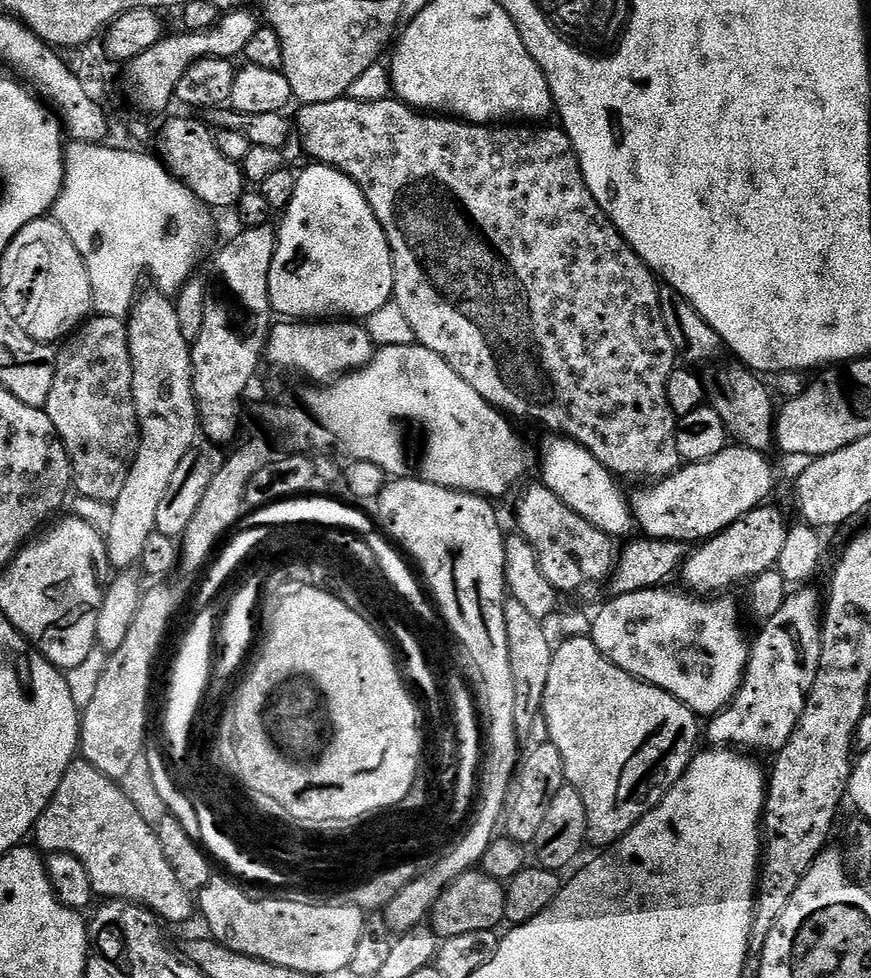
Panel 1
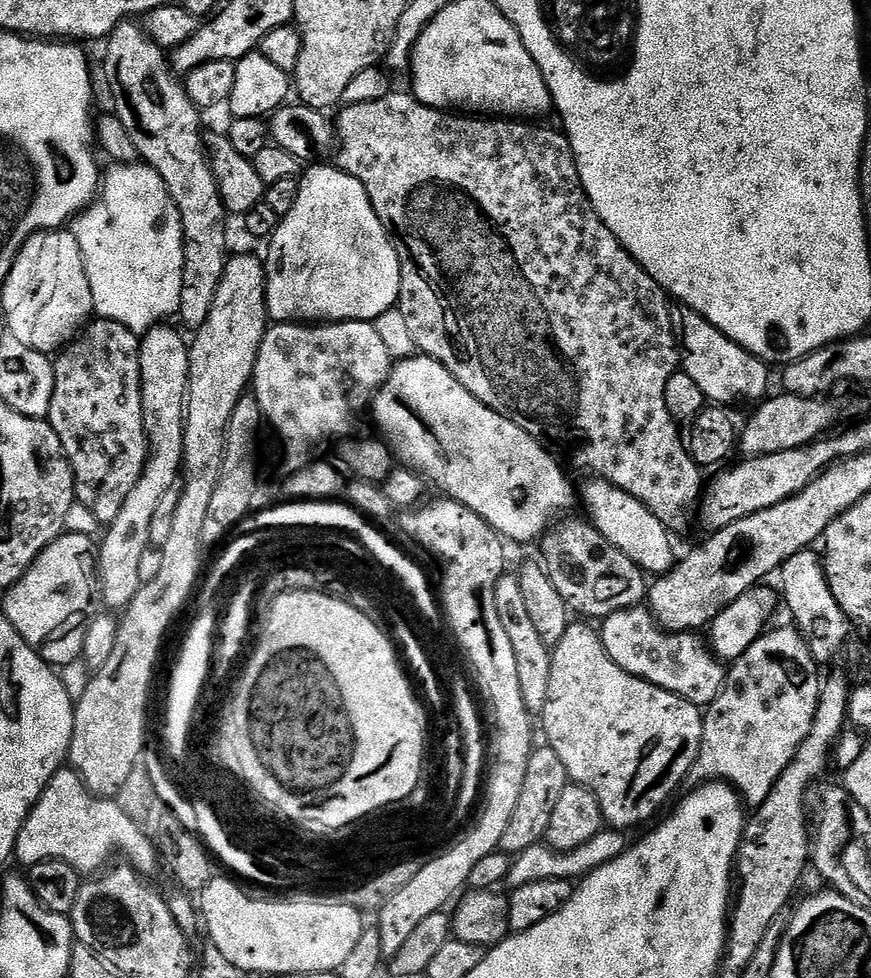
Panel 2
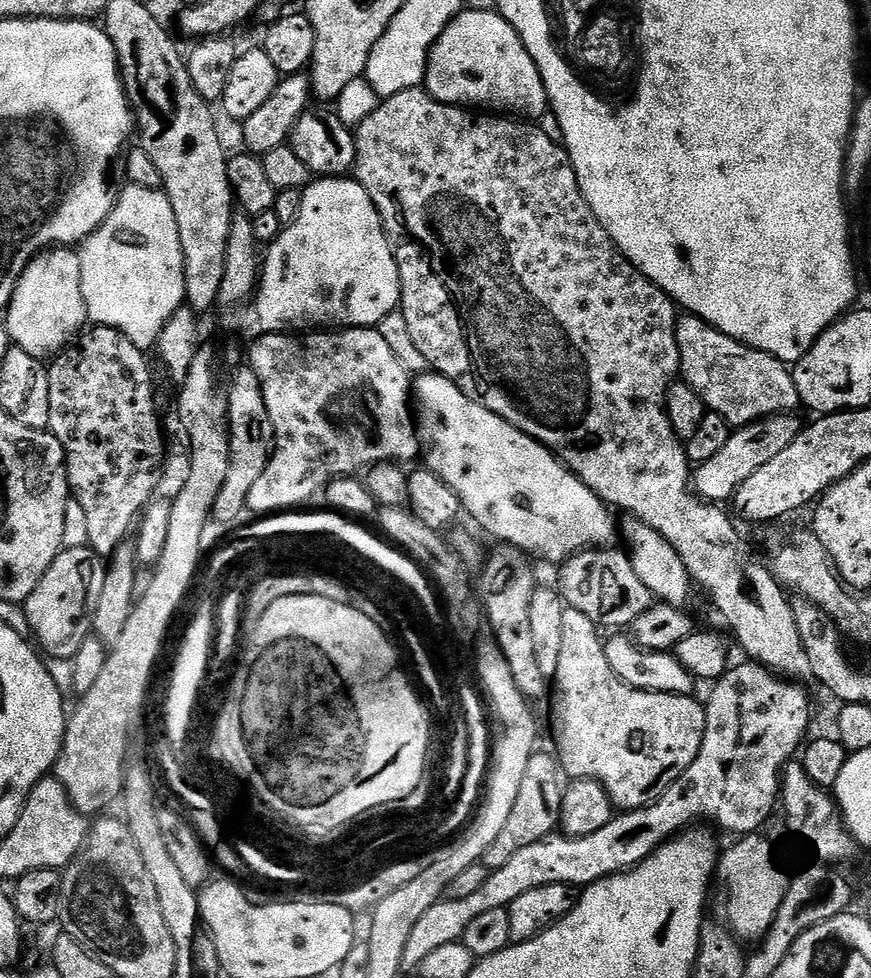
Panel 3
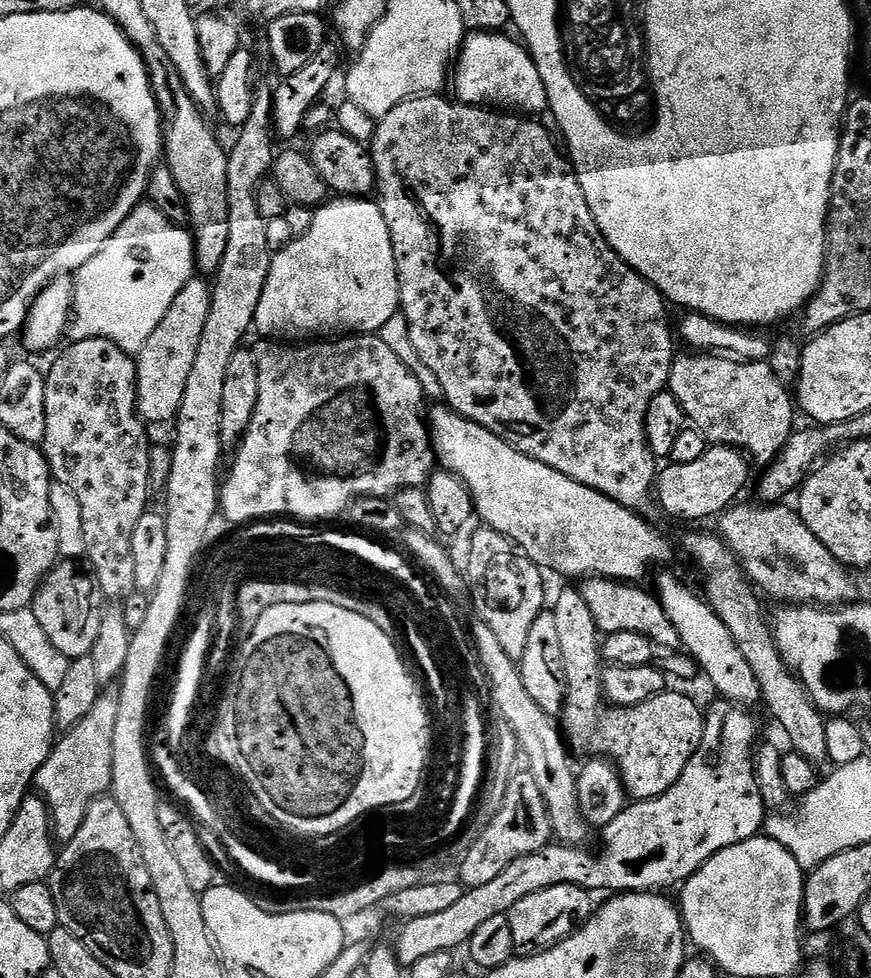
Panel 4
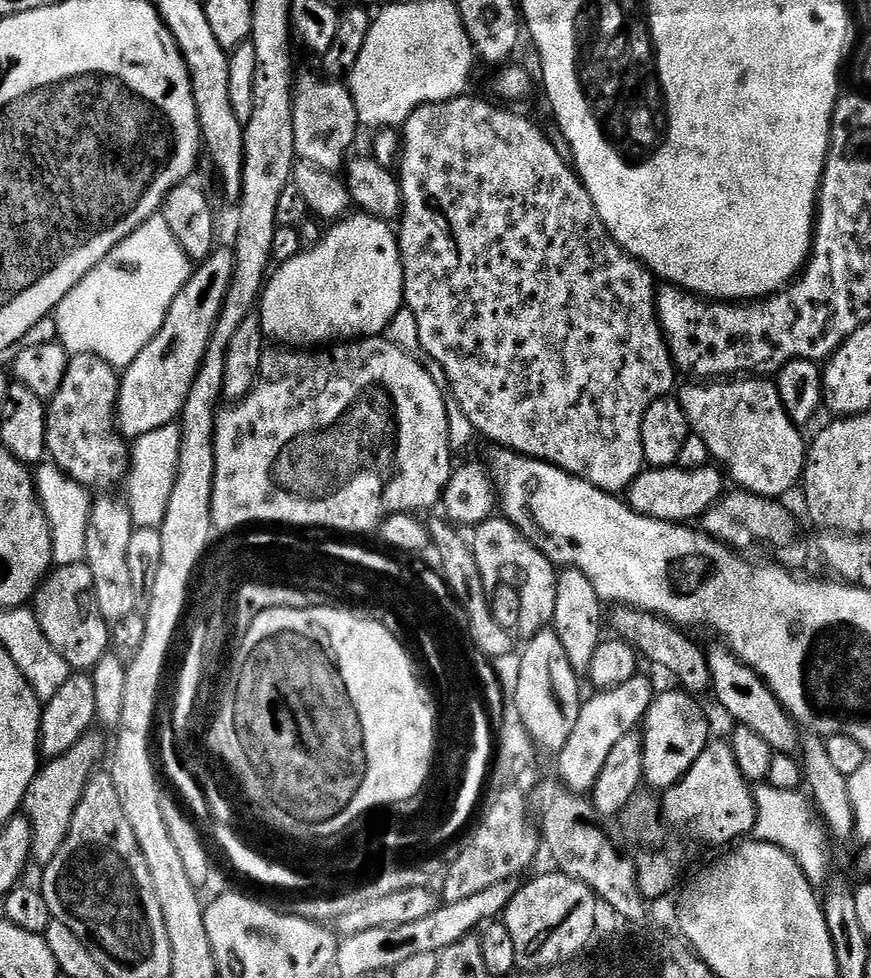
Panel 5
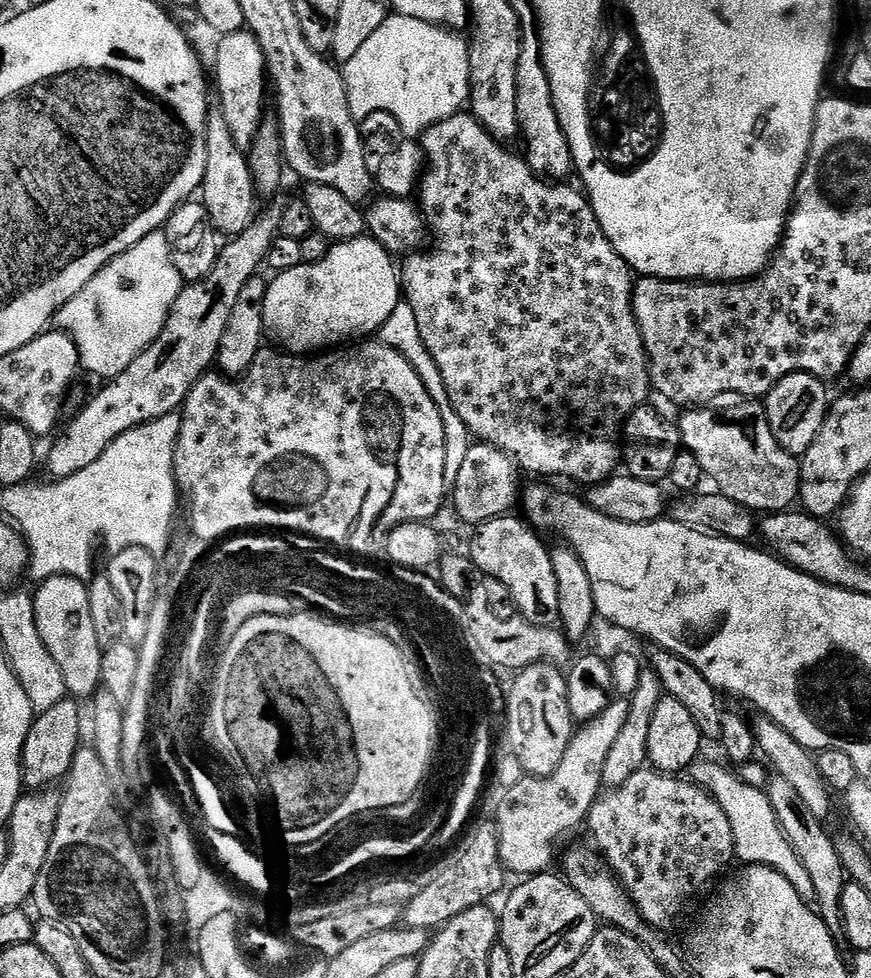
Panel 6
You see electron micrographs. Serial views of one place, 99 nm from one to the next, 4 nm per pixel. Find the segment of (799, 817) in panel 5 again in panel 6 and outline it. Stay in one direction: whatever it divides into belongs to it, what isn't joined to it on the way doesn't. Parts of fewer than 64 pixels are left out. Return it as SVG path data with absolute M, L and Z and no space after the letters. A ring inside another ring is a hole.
M697 759L690 769L690 778L695 784L720 803L726 810L726 816L730 818L730 830L734 830L735 859L741 860L741 865L765 864L768 868L778 868L780 873L794 885L803 900L815 901L814 882L810 882L810 874L806 872L806 866L800 864L796 851L793 850L788 840L784 837L784 831L776 814L774 806L770 804L767 791L763 788L746 786L742 778L731 767L723 768L712 760Z

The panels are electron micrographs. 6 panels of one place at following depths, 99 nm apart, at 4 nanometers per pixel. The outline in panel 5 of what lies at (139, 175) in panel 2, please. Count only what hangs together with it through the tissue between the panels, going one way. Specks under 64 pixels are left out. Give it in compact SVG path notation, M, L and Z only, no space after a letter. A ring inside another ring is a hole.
M159 214L130 234L62 302L54 313L56 336L72 356L90 354L102 358L114 369L129 368L164 325L176 295L194 271L193 261L178 246L170 226Z

